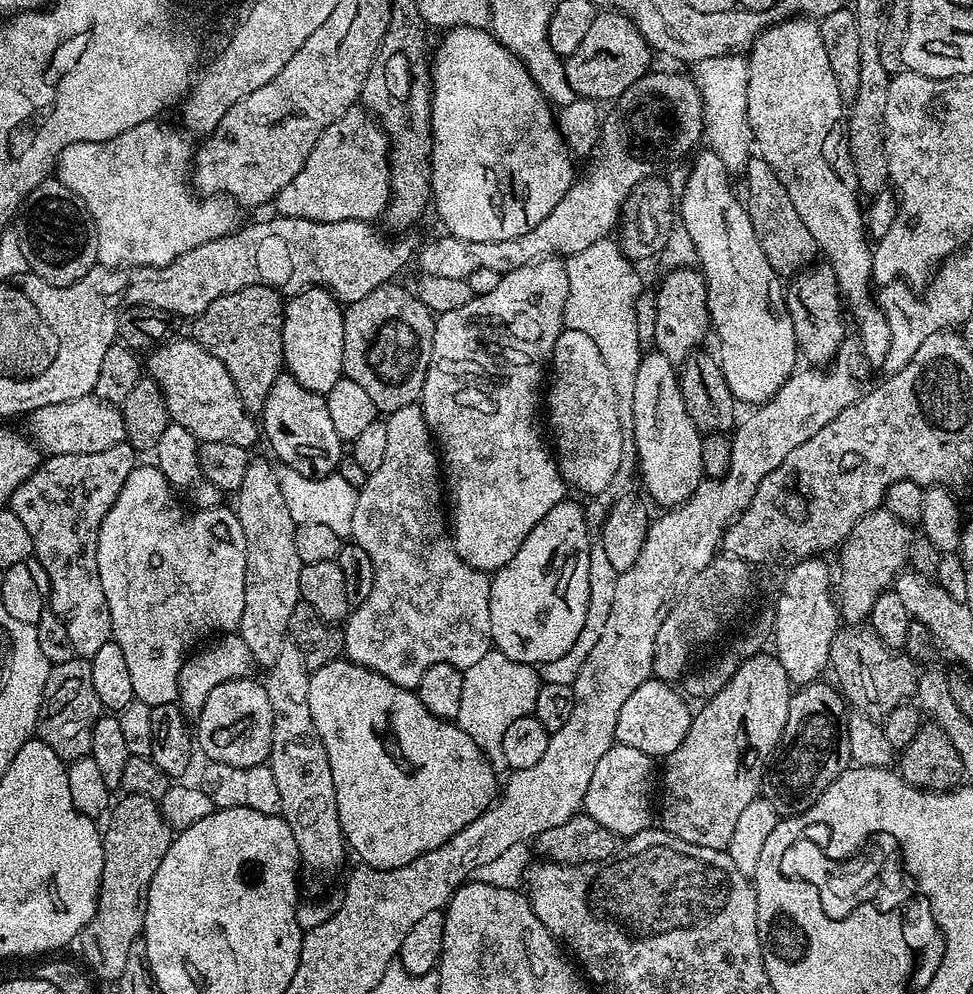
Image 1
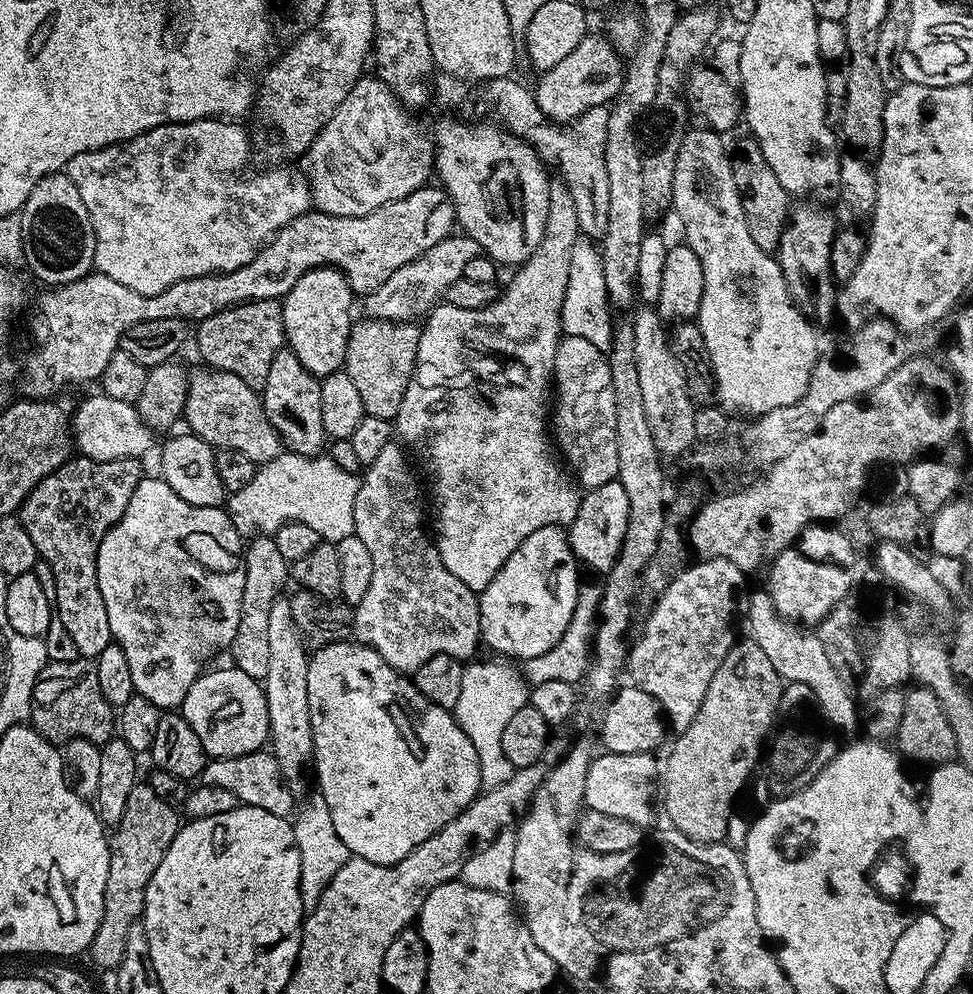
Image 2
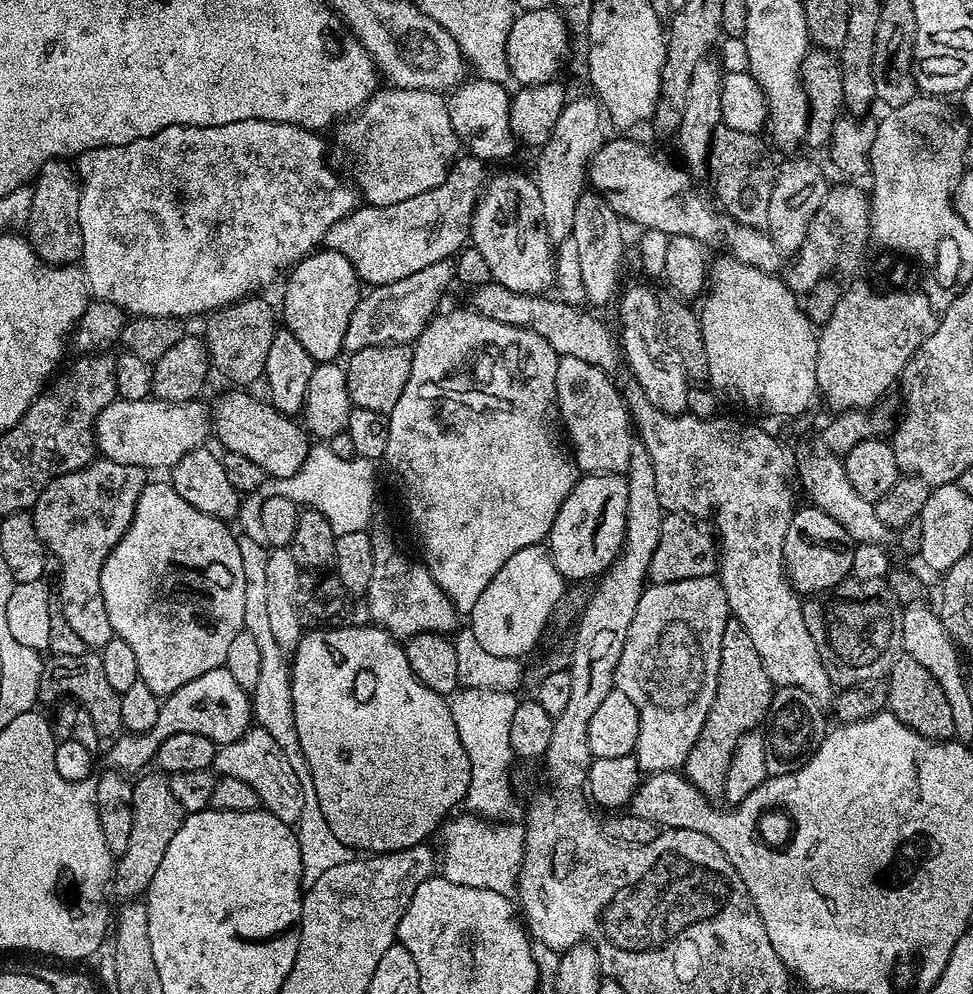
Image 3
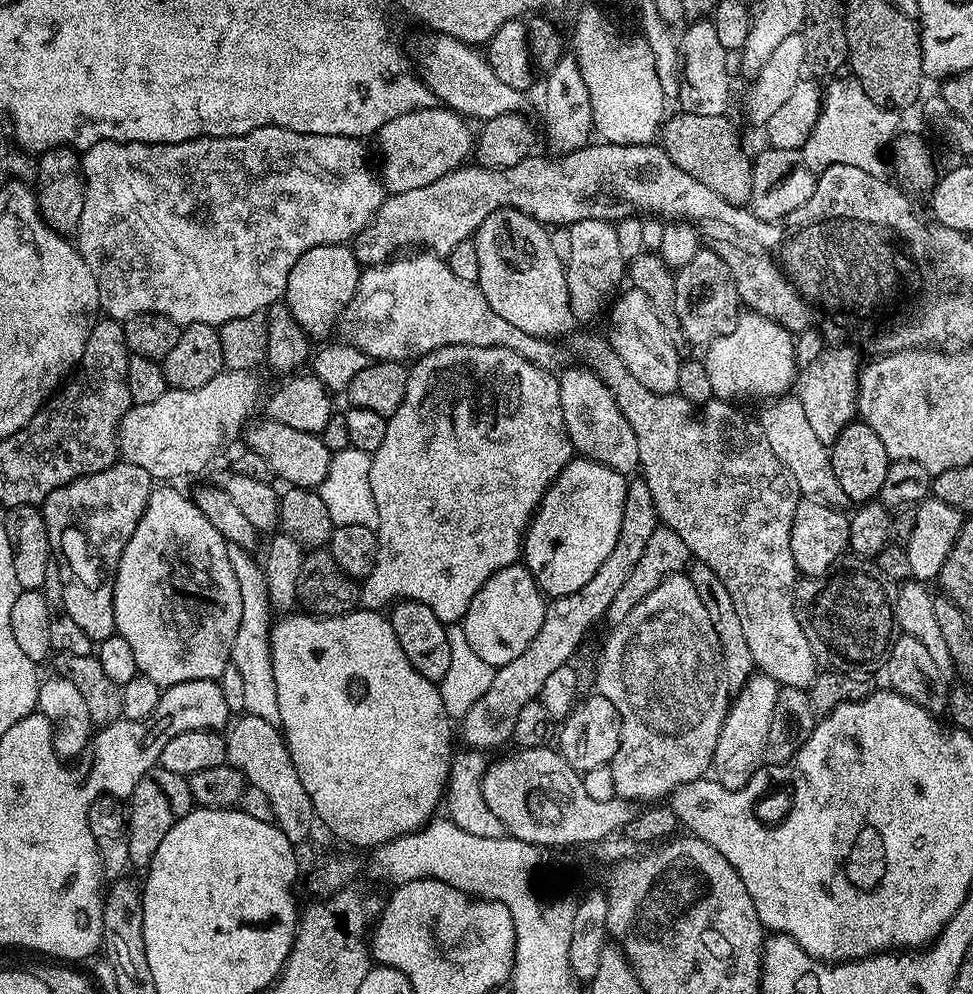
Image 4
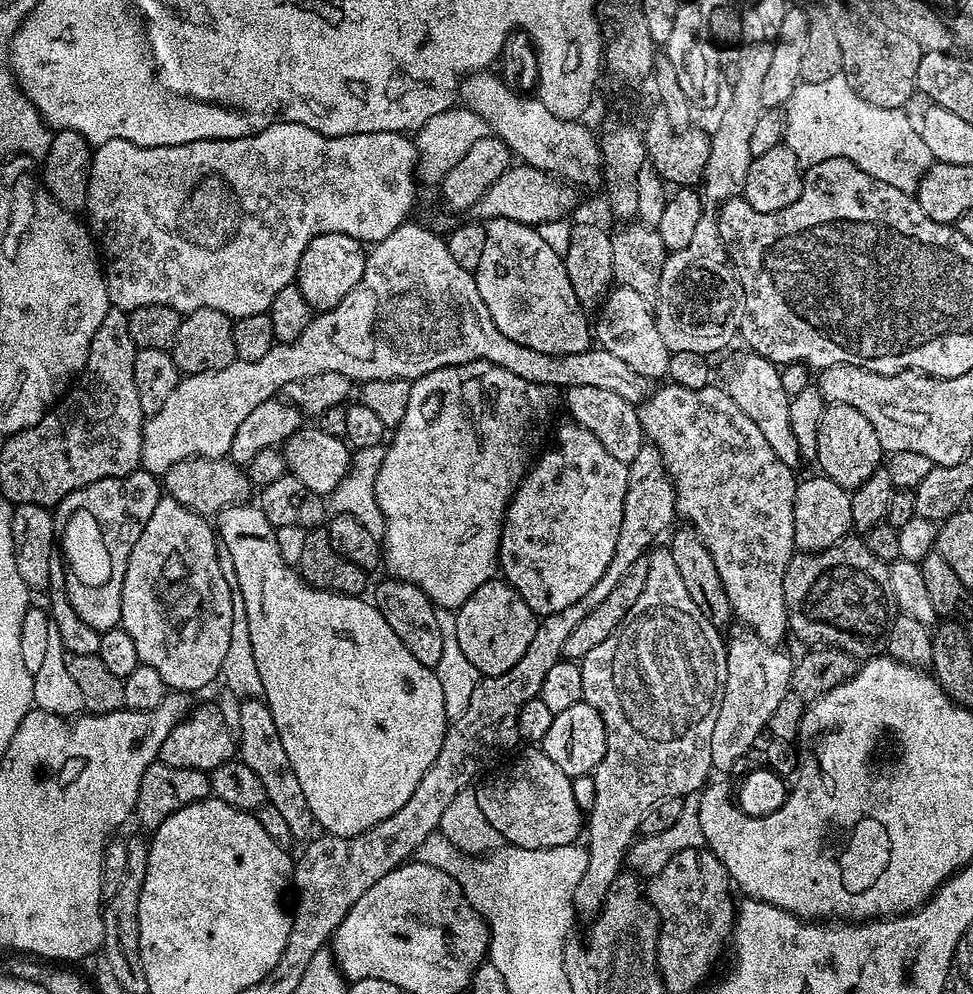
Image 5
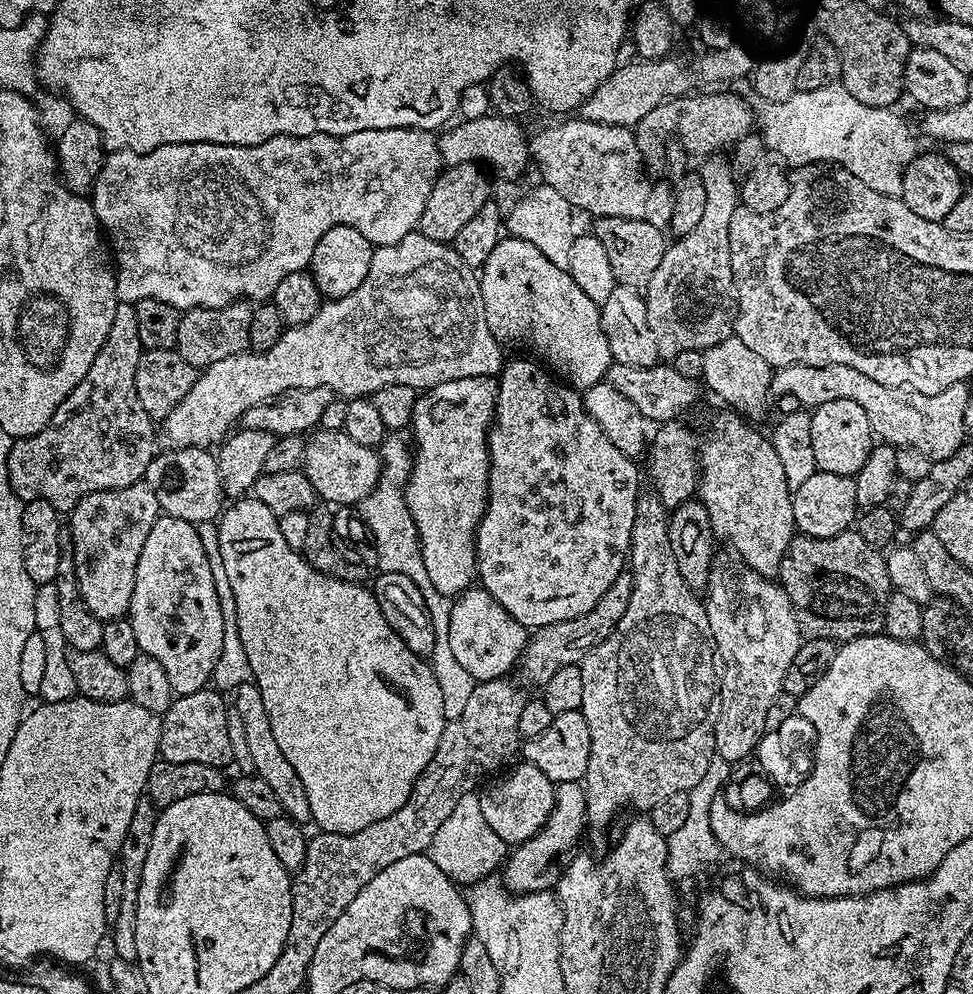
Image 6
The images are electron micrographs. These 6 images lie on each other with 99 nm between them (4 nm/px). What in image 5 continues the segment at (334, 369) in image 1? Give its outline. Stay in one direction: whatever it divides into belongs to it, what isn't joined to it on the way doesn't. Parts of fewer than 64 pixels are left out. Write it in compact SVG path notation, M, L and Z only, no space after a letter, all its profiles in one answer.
M322 234L314 238L306 250L302 250L294 283L302 290L302 298L306 298L306 302L310 302L317 313L325 312L338 306L338 302L342 302L342 298L346 298L346 294L358 286L365 259L366 248L361 241L346 234Z

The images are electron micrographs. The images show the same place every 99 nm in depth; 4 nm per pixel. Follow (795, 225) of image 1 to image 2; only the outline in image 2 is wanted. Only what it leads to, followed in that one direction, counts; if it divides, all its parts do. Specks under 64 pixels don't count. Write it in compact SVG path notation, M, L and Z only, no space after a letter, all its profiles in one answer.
M745 138L737 146L736 152L731 153L732 169L734 170L734 186L738 186L738 194L742 198L742 210L746 214L746 226L750 226L750 238L762 246L762 250L775 253L780 246L780 239L784 233L784 226L788 223L790 215L790 194L778 182L774 170L762 158L762 150L758 142Z

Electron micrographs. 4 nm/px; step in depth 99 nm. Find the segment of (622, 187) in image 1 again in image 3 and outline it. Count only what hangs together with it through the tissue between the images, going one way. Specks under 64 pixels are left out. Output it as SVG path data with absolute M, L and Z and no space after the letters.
M449 259L434 262L434 266L426 266L426 270L410 274L410 278L369 287L361 295L358 306L354 306L354 314L350 314L350 326L346 326L344 352L351 354L366 346L379 344L411 345L424 333L424 327L432 321L432 317L437 315L441 307L440 295L451 284L454 284L454 264Z

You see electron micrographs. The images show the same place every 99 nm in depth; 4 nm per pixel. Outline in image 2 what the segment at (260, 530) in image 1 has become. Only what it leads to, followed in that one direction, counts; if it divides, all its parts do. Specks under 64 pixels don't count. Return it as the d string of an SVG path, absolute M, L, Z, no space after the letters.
M260 534L247 545L244 553L246 566L246 590L242 590L242 614L238 618L238 634L234 634L234 642L230 649L231 663L250 678L263 681L270 663L270 645L266 622L270 618L270 606L281 599L284 583L290 580L289 561L278 554L275 539L268 534Z

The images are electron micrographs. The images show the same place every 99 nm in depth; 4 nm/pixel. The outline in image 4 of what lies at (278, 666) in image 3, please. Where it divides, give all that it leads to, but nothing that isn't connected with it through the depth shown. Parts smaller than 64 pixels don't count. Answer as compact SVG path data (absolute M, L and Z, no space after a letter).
M228 543L227 553L230 557L230 564L234 566L234 574L242 595L242 617L231 649L230 662L242 675L242 682L245 684L244 712L277 725L280 721L280 714L278 712L277 686L274 683L272 655L269 648L272 607L269 602L268 584L265 582L261 565L257 559L255 562L250 556L252 554L249 549L238 546L237 543Z

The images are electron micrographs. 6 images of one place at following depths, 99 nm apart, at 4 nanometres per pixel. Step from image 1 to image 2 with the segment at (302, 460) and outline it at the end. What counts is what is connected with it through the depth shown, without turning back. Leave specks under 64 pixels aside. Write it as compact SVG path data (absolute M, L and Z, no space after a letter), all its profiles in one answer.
M287 346L274 354L266 386L262 390L262 399L266 418L270 418L270 426L274 426L274 430L280 435L281 445L289 453L313 457L325 451L320 382L321 377L310 374L310 370L306 370L306 366L298 362L296 355Z

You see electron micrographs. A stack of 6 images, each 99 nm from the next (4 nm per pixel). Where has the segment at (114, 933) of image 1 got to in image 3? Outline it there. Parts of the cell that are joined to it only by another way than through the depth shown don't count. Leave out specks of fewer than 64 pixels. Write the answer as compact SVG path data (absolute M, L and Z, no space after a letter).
M148 770L140 778L141 780L137 779L132 786L134 826L130 826L130 842L124 853L115 861L110 877L111 891L116 891L121 896L119 899L124 902L135 901L147 893L154 878L154 870L158 870L162 854L166 854L166 846L170 846L170 838L178 834L186 815L182 806L178 806L174 794L170 794L167 775Z

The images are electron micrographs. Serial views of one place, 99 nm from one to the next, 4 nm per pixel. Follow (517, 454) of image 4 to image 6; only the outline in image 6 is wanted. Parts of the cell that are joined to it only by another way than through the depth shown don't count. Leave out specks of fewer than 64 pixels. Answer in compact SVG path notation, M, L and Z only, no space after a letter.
M486 376L436 384L417 395L412 415L414 455L408 483L403 488L405 502L416 523L426 574L430 574L434 590L449 598L459 596L477 579L476 527L488 508L488 431L496 415L496 385L495 379Z

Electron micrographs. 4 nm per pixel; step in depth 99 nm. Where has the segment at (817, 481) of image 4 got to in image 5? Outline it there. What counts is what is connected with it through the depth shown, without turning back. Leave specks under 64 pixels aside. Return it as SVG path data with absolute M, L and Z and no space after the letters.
M755 354L747 355L741 358L740 365L729 374L726 391L730 394L730 398L734 398L734 402L738 402L742 414L746 414L746 418L750 418L750 422L754 422L758 430L762 430L766 442L770 442L770 450L774 450L774 454L778 454L778 458L782 458L782 462L786 462L788 468L799 469L802 457L798 438L794 438L790 430L790 406L788 405L790 397L782 388L781 369L766 358Z

